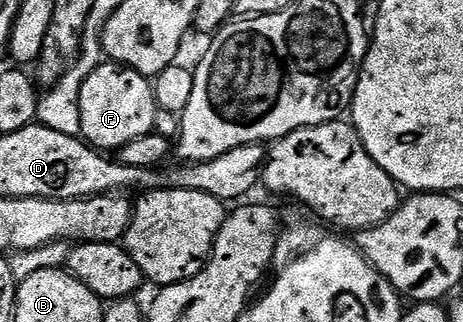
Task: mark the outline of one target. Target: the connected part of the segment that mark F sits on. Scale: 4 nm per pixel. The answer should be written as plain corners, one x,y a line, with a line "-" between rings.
114,62
100,63
81,86
81,136
92,148
103,154
115,154
129,142
155,131
155,90
152,81
137,70

